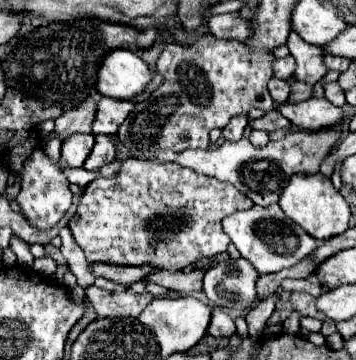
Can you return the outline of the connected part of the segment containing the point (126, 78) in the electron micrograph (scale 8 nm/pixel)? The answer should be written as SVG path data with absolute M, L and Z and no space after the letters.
M116 50L104 58L96 88L114 100L136 100L150 82L152 72L140 56L130 50Z

